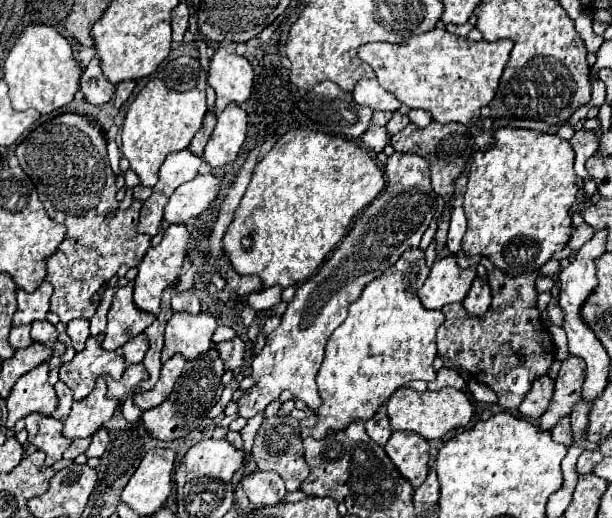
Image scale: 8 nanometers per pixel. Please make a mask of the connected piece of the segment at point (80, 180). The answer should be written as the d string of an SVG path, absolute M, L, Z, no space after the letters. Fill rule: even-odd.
M62 114L50 122L40 124L36 130L32 130L24 138L22 144L18 144L16 156L18 156L20 168L36 184L38 196L40 196L48 216L66 226L64 242L60 244L58 252L48 258L46 282L50 282L54 286L54 294L50 300L50 312L58 314L60 322L64 322L64 324L68 324L74 318L90 320L98 308L96 294L108 284L108 280L118 272L118 268L122 264L138 266L150 248L150 236L138 234L138 230L136 230L138 228L138 212L142 208L142 202L134 200L128 210L118 208L116 176L112 174L112 168L108 162L104 130L90 126L84 114ZM108 214L114 214L114 218L106 222Z

